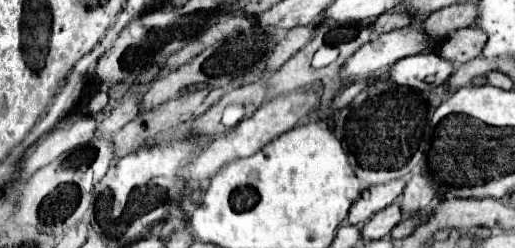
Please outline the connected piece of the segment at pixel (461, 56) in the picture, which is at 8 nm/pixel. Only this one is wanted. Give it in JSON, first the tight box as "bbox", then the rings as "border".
{"bbox":[440,27,486,65],"border":[[[464,27],[440,43],[440,55],[454,65],[462,65],[472,59],[472,51],[478,57],[486,45],[486,33],[476,27]]]}

